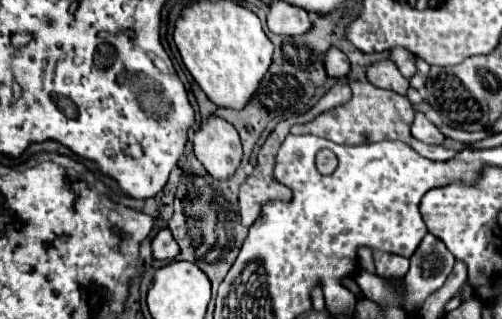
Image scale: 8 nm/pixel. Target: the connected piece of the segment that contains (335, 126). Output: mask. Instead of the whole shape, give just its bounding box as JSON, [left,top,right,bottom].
[290,82,456,162]

